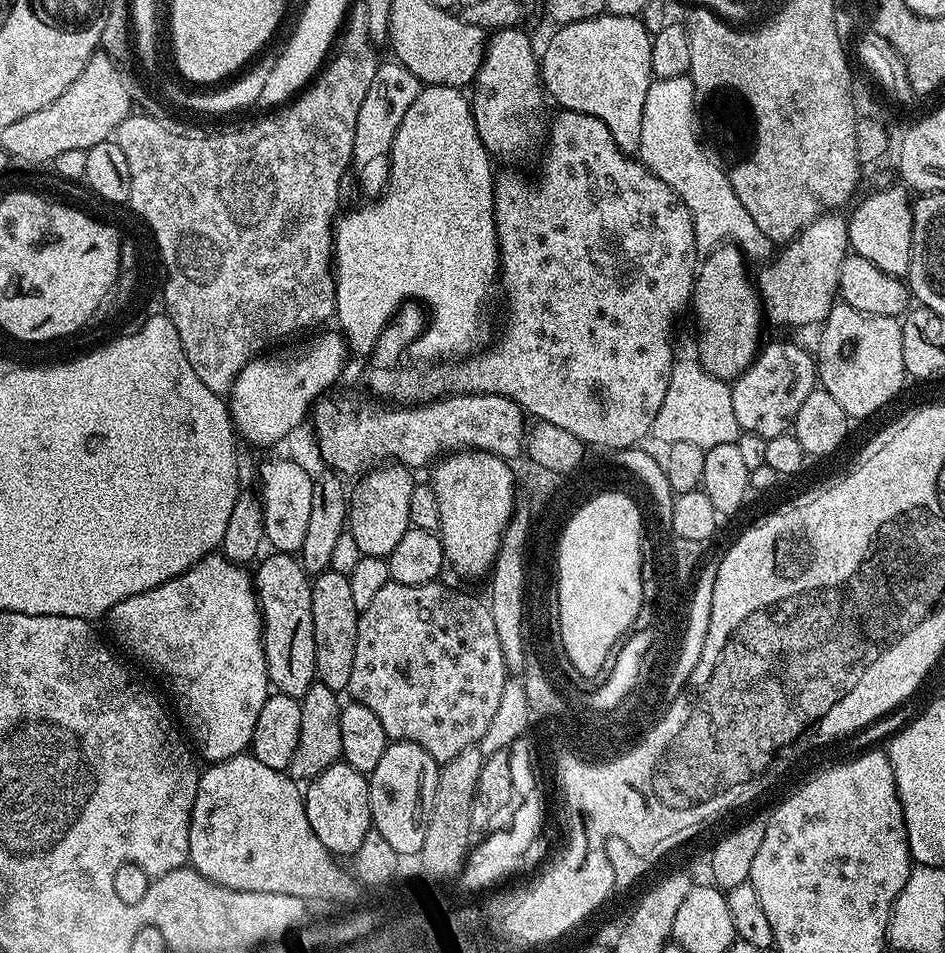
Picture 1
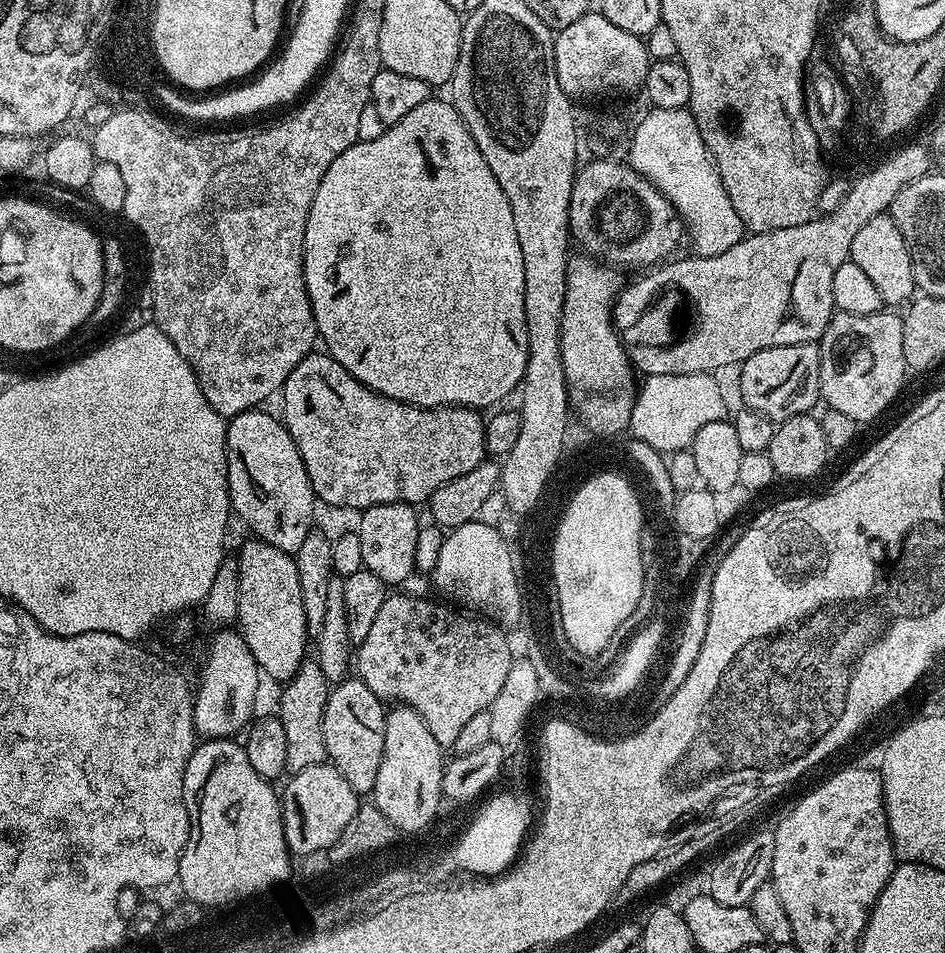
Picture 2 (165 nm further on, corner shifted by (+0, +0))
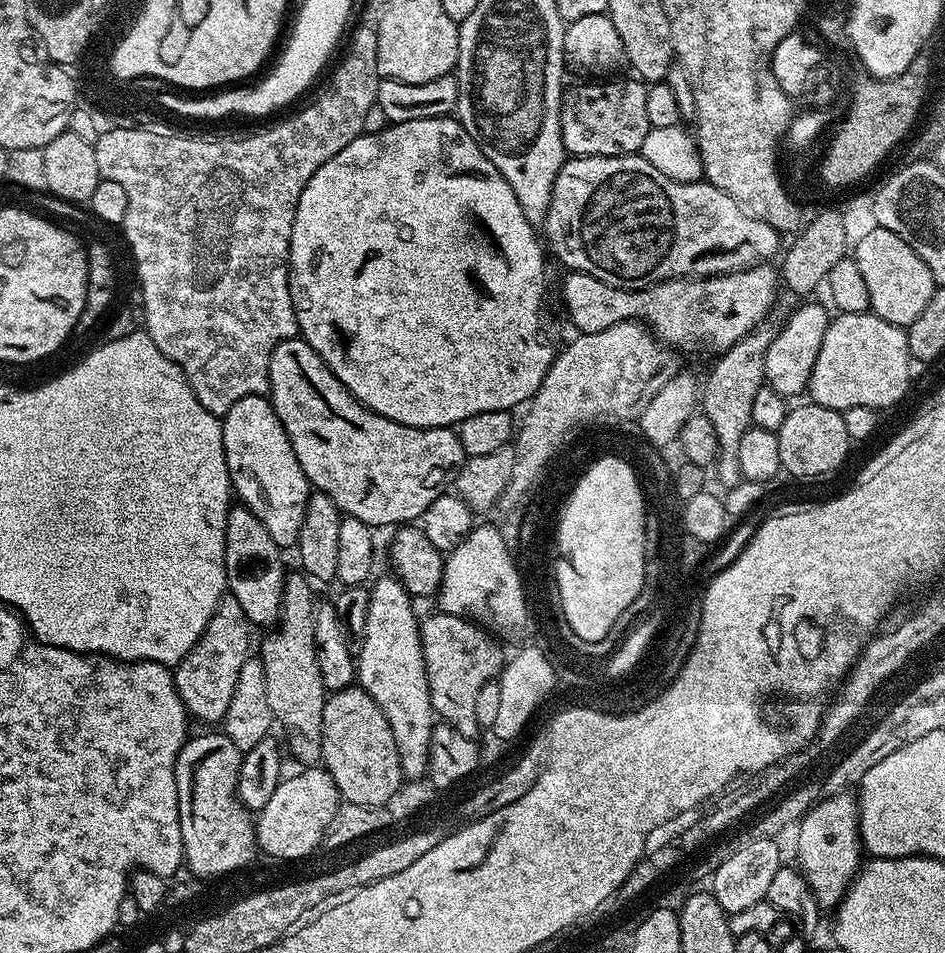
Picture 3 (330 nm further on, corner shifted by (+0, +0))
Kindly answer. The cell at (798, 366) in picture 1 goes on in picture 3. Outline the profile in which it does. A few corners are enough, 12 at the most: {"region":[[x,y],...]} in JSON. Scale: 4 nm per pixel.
{"region":[[829,309],[789,311],[766,350],[767,387],[785,398],[807,389]]}

